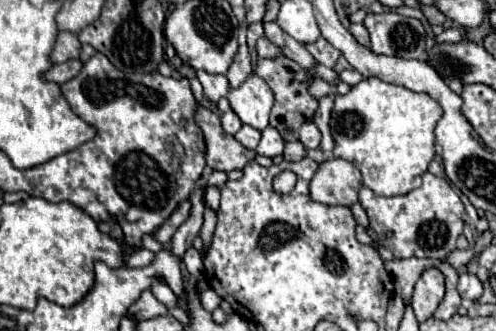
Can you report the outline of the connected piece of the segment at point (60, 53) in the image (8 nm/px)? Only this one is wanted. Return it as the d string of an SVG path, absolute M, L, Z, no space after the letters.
M63 31L57 37L55 49L51 53L51 61L53 63L65 63L69 59L79 59L79 53L81 53L81 43L79 43L77 35Z

